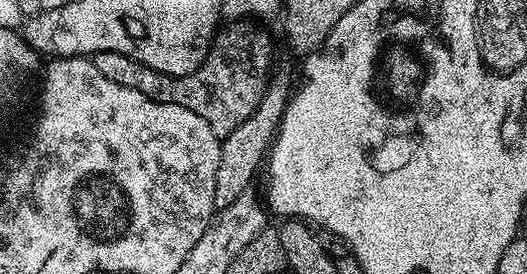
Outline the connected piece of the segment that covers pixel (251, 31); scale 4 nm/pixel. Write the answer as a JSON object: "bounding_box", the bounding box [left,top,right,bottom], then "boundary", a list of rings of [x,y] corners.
{"bounding_box":[91,20,275,139],"boundary":[[[237,20],[226,26],[229,27],[214,37],[209,55],[200,68],[182,78],[161,74],[119,52],[99,52],[92,55],[91,60],[95,68],[107,76],[107,80],[121,84],[123,88],[135,88],[135,92],[143,92],[143,96],[156,102],[179,104],[195,112],[195,116],[203,116],[203,120],[211,124],[211,132],[223,139],[235,132],[235,128],[239,128],[239,124],[243,124],[243,120],[247,120],[255,108],[259,108],[259,100],[263,100],[263,92],[269,87],[271,71],[275,66],[273,38],[261,27],[264,25]]]}

